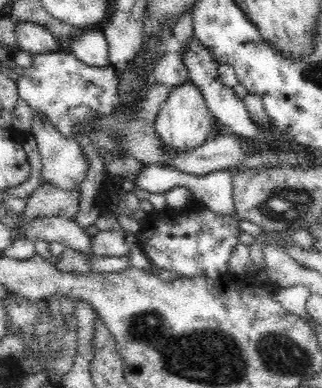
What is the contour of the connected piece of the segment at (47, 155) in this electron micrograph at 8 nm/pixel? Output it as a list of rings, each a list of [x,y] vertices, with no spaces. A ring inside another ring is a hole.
[[[34,114],[32,130],[28,135],[34,136],[38,143],[39,154],[42,158],[42,171],[40,171],[40,182],[52,184],[64,191],[74,191],[76,187],[87,177],[89,163],[88,154],[81,148],[81,145],[73,138],[64,138],[48,118],[42,114]]]

